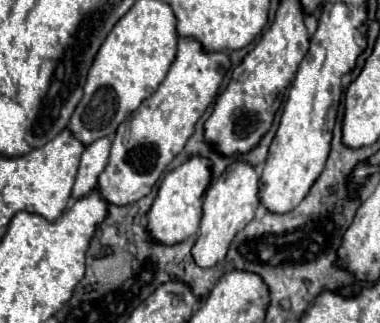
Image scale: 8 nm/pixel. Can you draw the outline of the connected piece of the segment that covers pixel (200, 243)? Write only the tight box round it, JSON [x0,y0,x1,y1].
[191,160,259,268]

